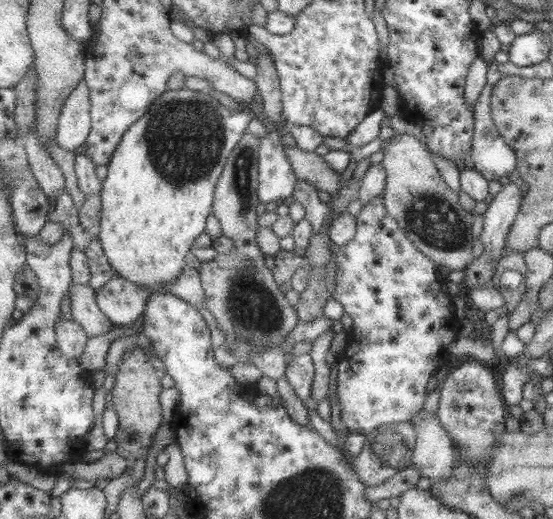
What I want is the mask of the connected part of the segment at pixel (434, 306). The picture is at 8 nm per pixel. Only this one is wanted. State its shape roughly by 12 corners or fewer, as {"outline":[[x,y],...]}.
{"outline":[[364,205],[333,298],[341,421],[412,422],[461,325],[436,266]]}

